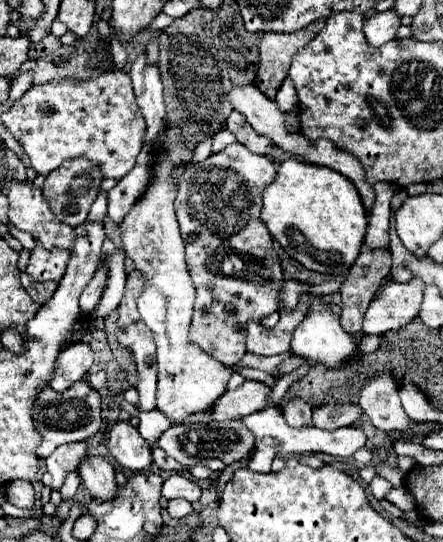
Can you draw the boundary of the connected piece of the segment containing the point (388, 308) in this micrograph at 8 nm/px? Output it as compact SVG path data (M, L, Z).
M420 281L386 285L382 295L370 303L360 333L384 335L388 329L400 329L408 325L420 313L422 291L424 285L420 285Z

